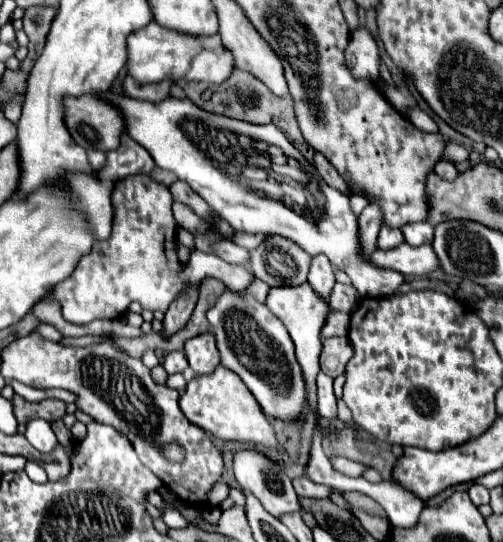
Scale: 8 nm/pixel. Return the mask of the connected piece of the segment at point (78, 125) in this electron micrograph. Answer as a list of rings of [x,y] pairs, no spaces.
[[[82,94],[82,96],[68,96],[64,98],[66,106],[66,126],[76,140],[86,150],[102,150],[102,152],[112,152],[120,146],[120,136],[126,132],[124,130],[124,116],[112,108],[112,104],[104,104],[100,96],[96,94]]]

